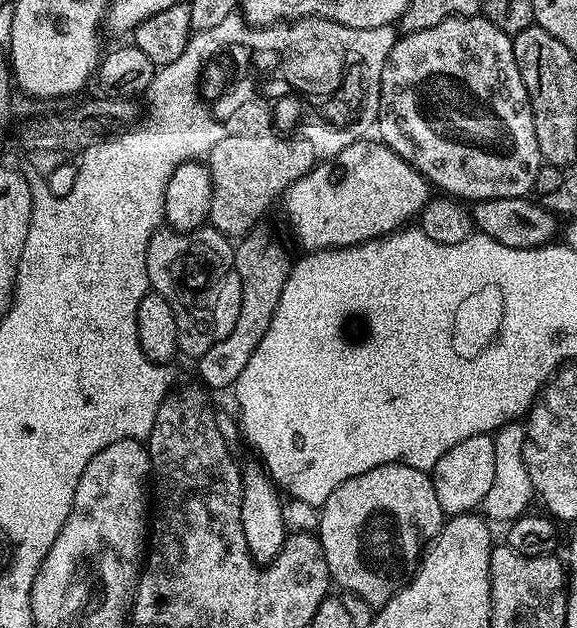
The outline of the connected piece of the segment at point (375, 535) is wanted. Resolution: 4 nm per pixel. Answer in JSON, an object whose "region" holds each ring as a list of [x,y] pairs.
{"region":[[[379,465],[370,471],[366,471],[362,475],[354,475],[354,479],[346,479],[346,483],[342,483],[333,493],[326,499],[326,503],[319,506],[320,513],[320,530],[318,536],[320,538],[320,546],[324,552],[324,558],[328,564],[328,575],[333,582],[336,581],[341,585],[341,590],[358,595],[362,599],[366,599],[366,603],[370,603],[374,607],[385,605],[396,592],[400,590],[404,584],[411,578],[414,570],[419,566],[421,556],[426,546],[440,532],[446,515],[442,511],[442,507],[438,503],[438,495],[434,491],[434,483],[431,476],[423,469],[415,469],[409,465]]]}

